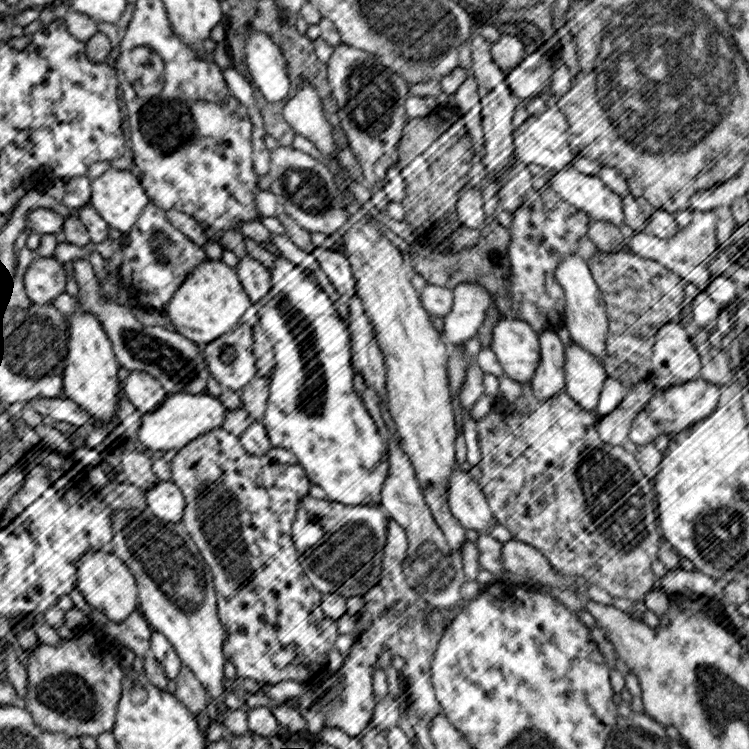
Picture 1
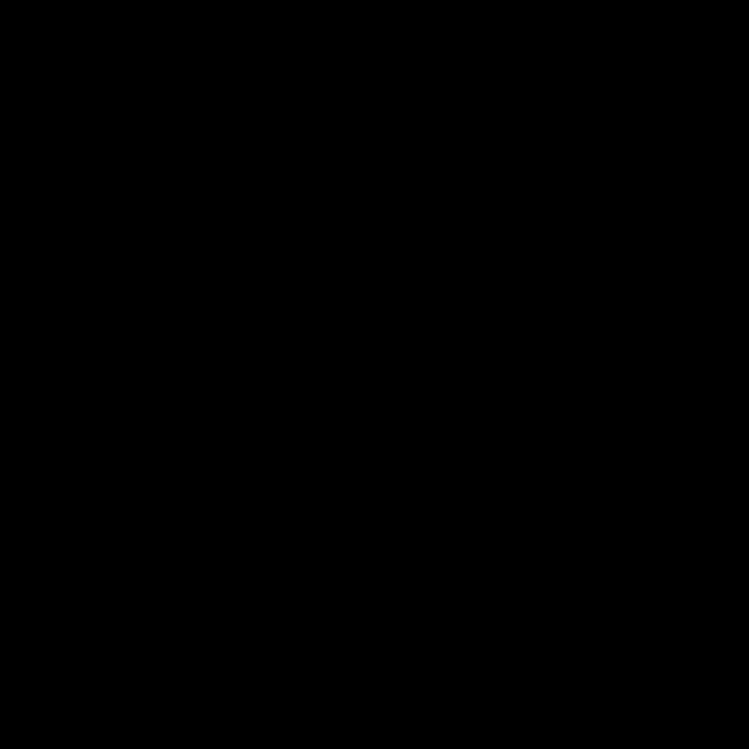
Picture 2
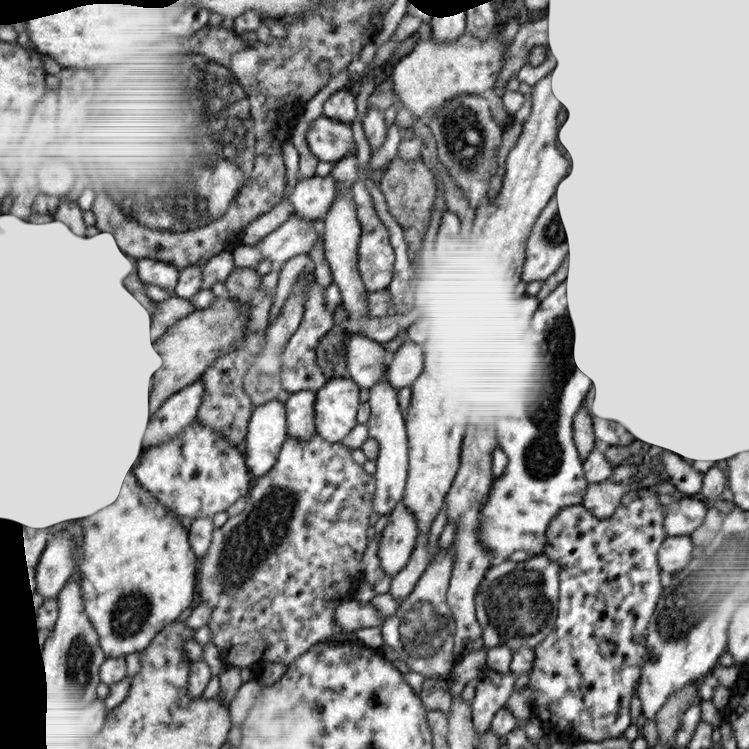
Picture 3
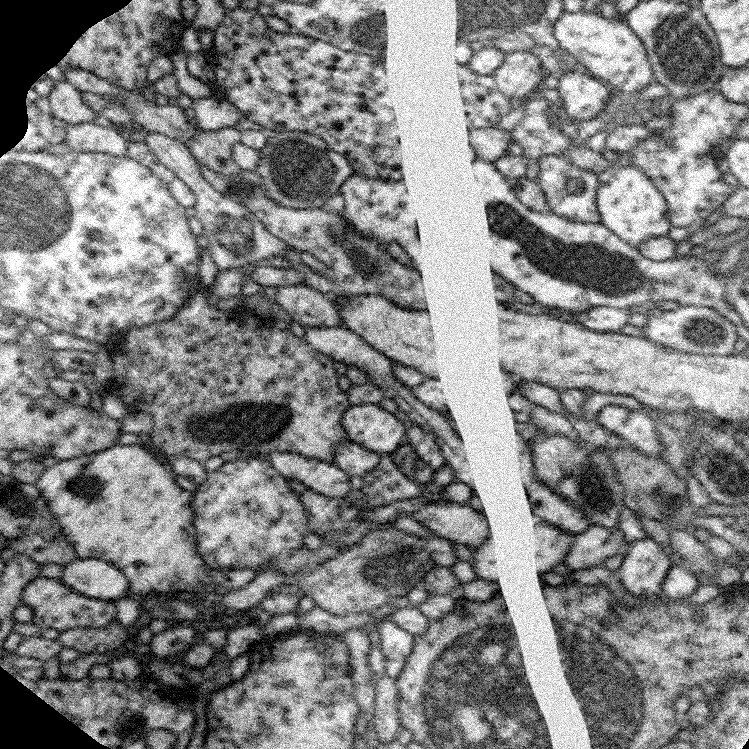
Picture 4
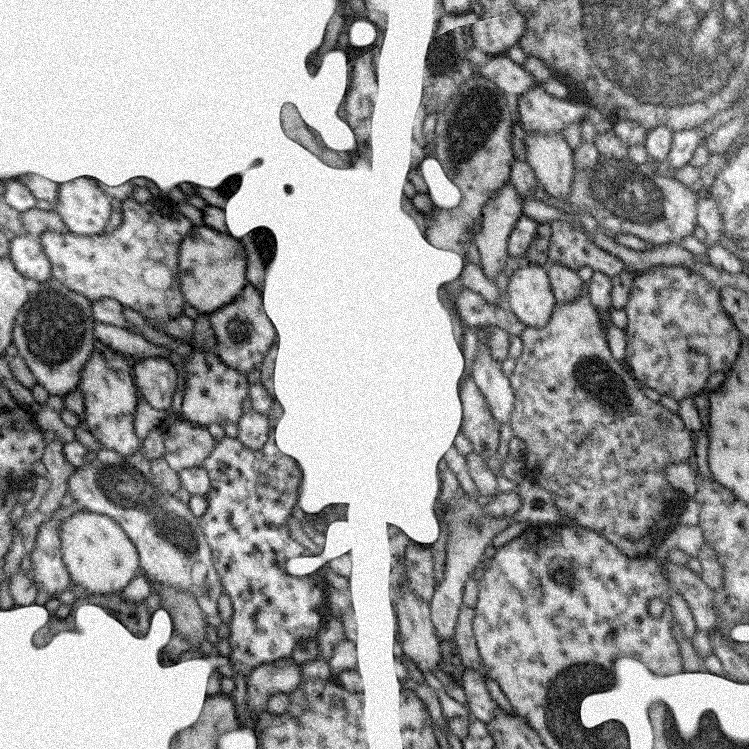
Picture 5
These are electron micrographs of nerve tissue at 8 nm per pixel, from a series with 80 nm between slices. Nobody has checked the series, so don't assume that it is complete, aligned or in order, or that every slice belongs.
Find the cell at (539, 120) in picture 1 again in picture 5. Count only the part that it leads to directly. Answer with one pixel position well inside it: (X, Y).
(512, 80)

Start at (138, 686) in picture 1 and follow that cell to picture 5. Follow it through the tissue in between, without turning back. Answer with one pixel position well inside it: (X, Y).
(198, 743)

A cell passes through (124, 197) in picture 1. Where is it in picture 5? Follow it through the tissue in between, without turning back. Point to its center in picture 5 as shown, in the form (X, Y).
(84, 206)

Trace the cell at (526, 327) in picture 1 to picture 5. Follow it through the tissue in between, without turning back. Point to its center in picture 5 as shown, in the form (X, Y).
(530, 295)

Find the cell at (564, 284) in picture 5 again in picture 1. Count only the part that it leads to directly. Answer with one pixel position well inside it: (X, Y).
(549, 379)

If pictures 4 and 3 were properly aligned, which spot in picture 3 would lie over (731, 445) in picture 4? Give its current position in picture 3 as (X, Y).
(484, 135)

